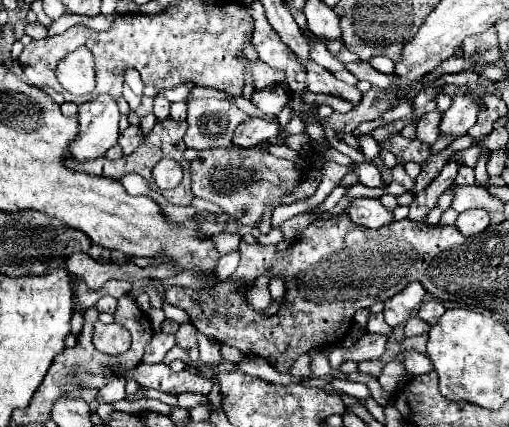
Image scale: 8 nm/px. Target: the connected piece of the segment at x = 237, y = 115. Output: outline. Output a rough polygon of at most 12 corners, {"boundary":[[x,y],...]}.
{"boundary":[[192,98],[188,148],[234,148],[250,116],[230,100]]}

